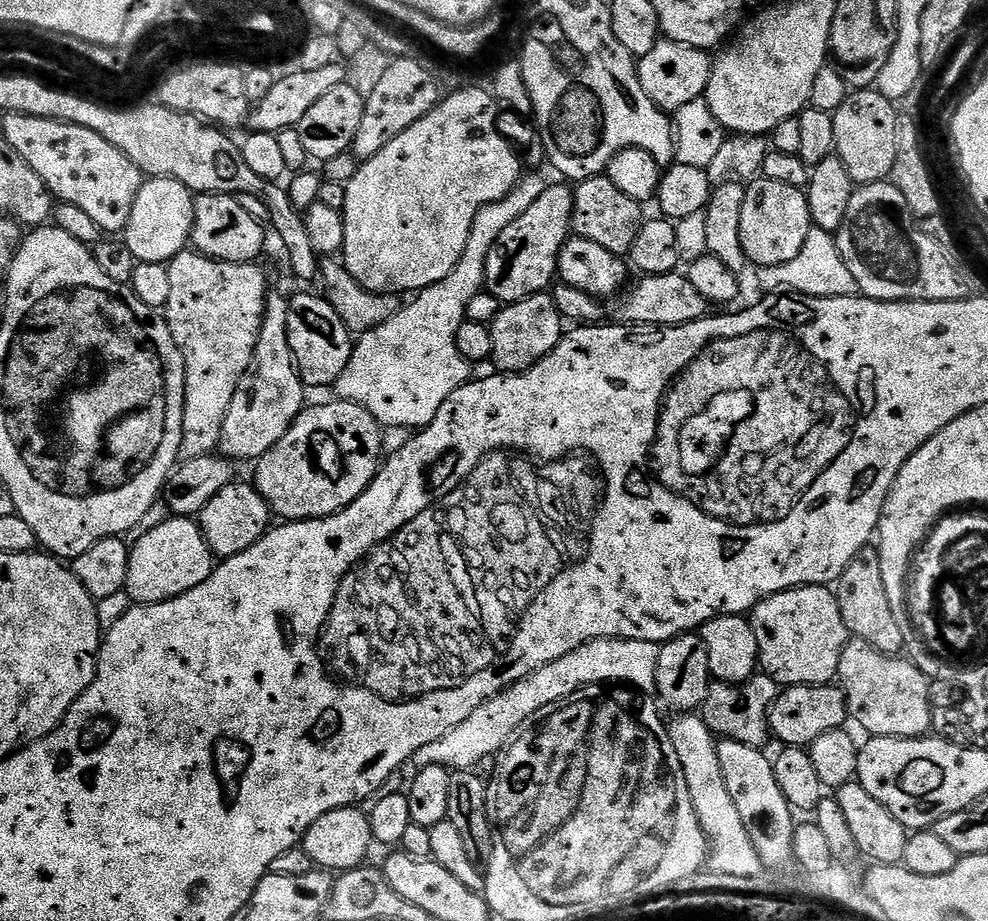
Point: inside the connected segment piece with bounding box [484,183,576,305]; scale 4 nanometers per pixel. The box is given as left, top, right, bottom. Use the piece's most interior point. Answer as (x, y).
(523, 261)

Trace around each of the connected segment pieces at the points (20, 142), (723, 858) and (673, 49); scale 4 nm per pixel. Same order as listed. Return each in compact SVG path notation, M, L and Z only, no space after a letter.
M17 112L5 115L2 138L42 178L42 182L57 201L78 206L100 227L101 233L120 234L130 222L134 198L142 183L140 167L122 150L115 148L102 134L77 124L47 120Z
M683 713L673 717L668 724L670 742L674 743L675 753L682 762L686 774L687 789L690 790L691 804L695 808L699 825L710 845L708 866L713 872L728 874L731 877L750 878L763 875L764 867L749 832L735 809L734 800L726 788L722 777L722 766L719 765L716 750L716 738L706 726L703 717L697 713Z
M667 38L657 39L654 50L650 54L639 57L636 73L640 76L642 90L660 108L674 114L686 102L701 99L708 91L708 83L712 77L713 57L703 48L691 48Z

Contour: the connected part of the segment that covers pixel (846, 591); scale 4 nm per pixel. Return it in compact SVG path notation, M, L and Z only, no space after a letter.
M869 546L857 554L854 562L850 562L850 566L846 566L846 570L840 575L835 593L842 610L842 622L846 622L853 637L862 639L888 656L904 652L904 628L896 621L897 609L890 602L890 598L886 598L879 547Z

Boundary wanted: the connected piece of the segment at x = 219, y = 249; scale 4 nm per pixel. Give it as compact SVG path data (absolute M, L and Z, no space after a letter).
M200 194L195 197L192 239L195 251L212 260L231 264L251 264L264 248L264 228L261 221L246 214L244 204L232 194Z

